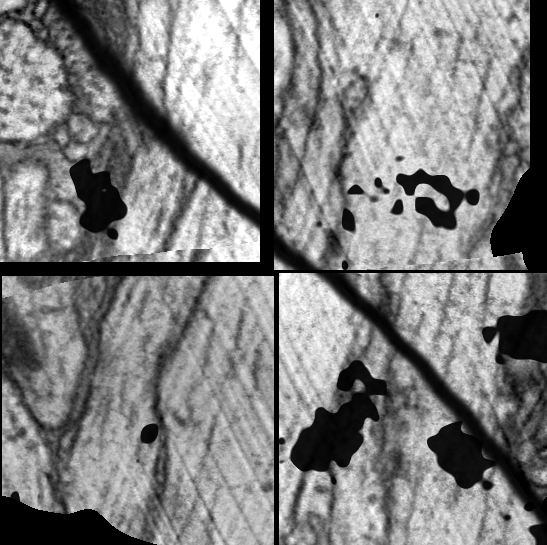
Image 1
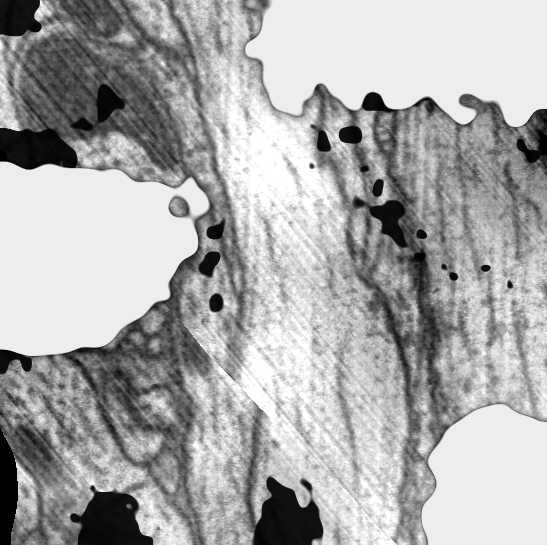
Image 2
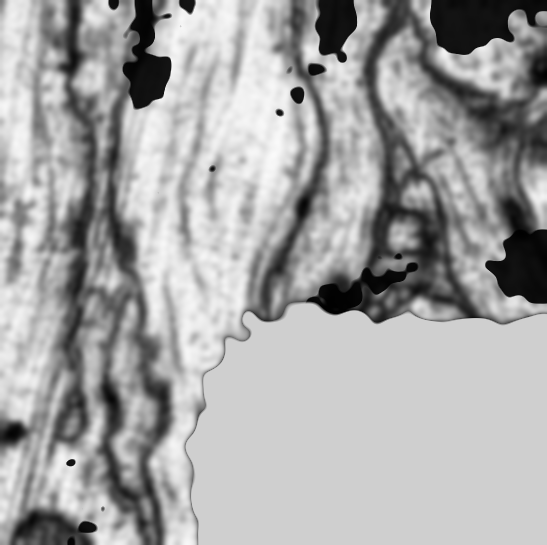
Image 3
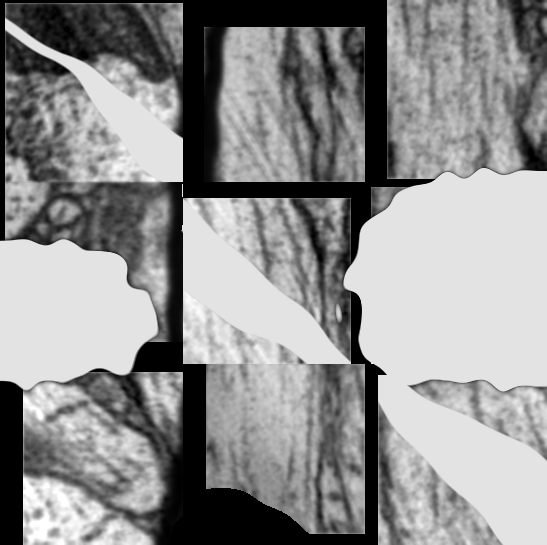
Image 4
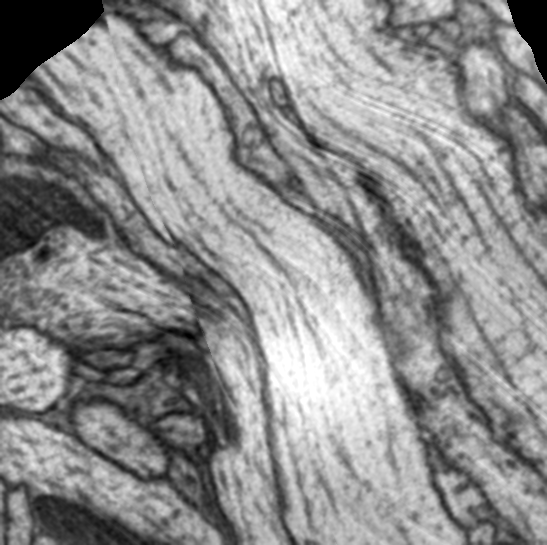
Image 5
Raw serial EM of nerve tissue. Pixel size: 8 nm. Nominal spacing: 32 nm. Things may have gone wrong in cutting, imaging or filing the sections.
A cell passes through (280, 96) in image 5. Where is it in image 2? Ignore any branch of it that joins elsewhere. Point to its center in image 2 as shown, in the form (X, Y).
(384, 128)

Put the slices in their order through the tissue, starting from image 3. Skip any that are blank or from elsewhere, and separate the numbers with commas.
3, 2, 4, 1, 5

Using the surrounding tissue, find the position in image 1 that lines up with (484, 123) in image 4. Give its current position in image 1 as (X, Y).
(435, 246)

